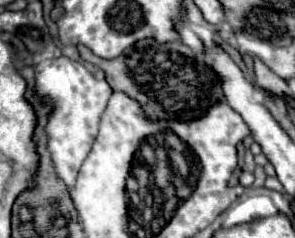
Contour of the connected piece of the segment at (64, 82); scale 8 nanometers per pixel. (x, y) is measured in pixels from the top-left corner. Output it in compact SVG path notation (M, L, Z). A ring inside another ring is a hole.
M64 55L58 59L40 61L34 69L36 69L34 93L52 103L52 113L44 127L48 135L48 151L52 157L52 165L58 177L72 189L76 183L78 169L86 159L86 155L90 153L90 147L98 135L100 115L112 95L112 87L106 81L94 79L92 73L82 63L72 61Z

